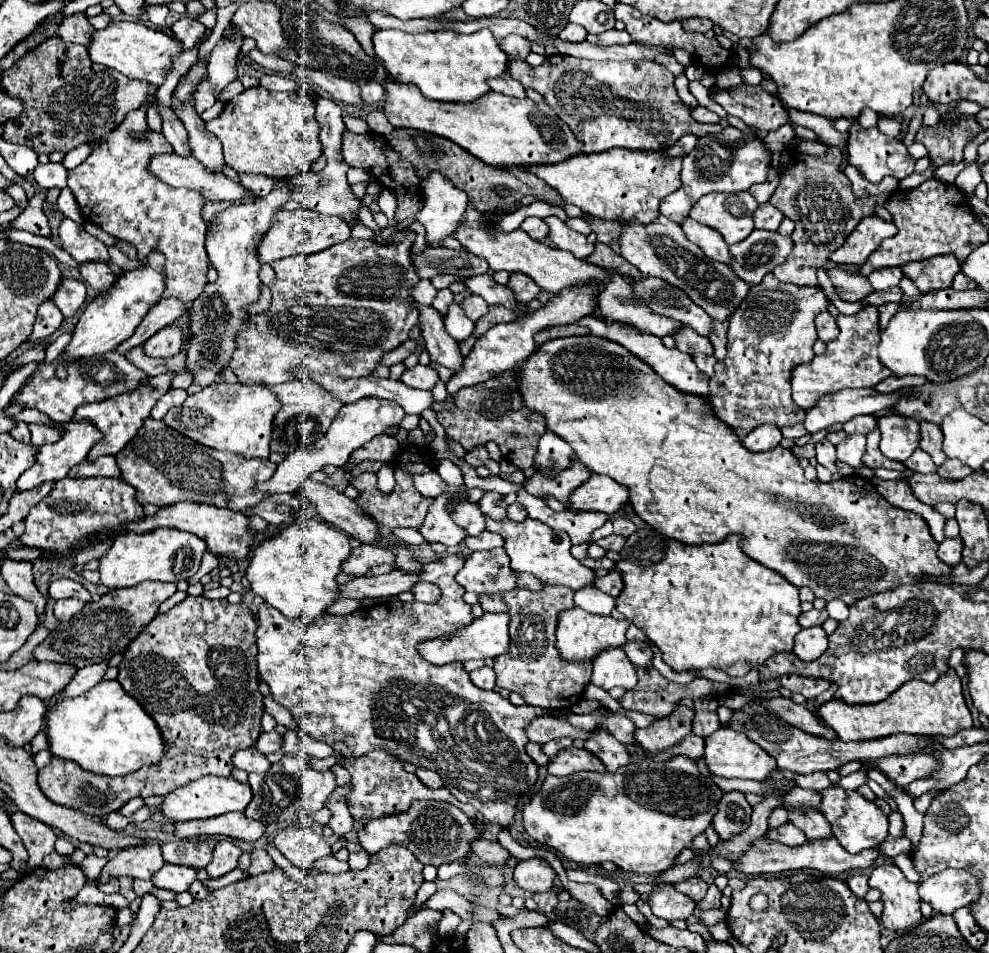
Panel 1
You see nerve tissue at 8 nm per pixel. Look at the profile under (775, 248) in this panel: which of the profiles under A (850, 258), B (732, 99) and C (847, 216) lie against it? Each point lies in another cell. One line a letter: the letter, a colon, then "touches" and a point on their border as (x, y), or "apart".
A: apart
B: apart
C: touches (788, 255)

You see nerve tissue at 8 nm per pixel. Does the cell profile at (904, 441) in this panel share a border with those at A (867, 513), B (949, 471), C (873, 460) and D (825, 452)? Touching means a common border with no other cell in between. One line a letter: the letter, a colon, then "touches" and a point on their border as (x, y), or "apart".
A: apart
B: apart
C: touches (882, 452)
D: apart

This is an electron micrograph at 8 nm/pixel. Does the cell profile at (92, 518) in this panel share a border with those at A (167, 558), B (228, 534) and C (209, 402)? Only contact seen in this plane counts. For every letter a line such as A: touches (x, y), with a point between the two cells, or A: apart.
A: touches (112, 543)
B: touches (135, 522)
C: apart

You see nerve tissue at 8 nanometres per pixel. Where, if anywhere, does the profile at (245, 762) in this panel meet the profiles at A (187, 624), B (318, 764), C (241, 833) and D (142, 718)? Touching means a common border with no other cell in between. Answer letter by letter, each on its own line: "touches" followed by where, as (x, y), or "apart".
A: touches (239, 750)
B: apart
C: apart
D: apart

